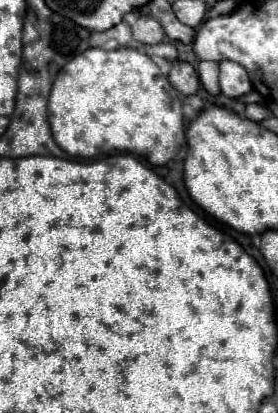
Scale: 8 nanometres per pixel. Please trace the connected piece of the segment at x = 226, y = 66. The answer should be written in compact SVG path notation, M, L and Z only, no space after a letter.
M230 60L220 62L220 88L222 94L226 94L228 98L240 98L252 92L252 84L248 80L246 70Z

